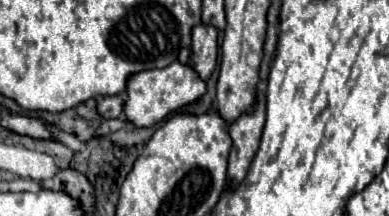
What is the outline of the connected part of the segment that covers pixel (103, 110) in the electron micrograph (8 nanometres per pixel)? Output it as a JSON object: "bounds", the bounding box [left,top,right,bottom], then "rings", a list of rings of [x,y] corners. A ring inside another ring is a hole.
{"bounds":[97,96,123,118],"rings":[[[107,96],[101,102],[97,100],[97,112],[103,118],[117,118],[123,112],[123,98],[121,96]]]}

